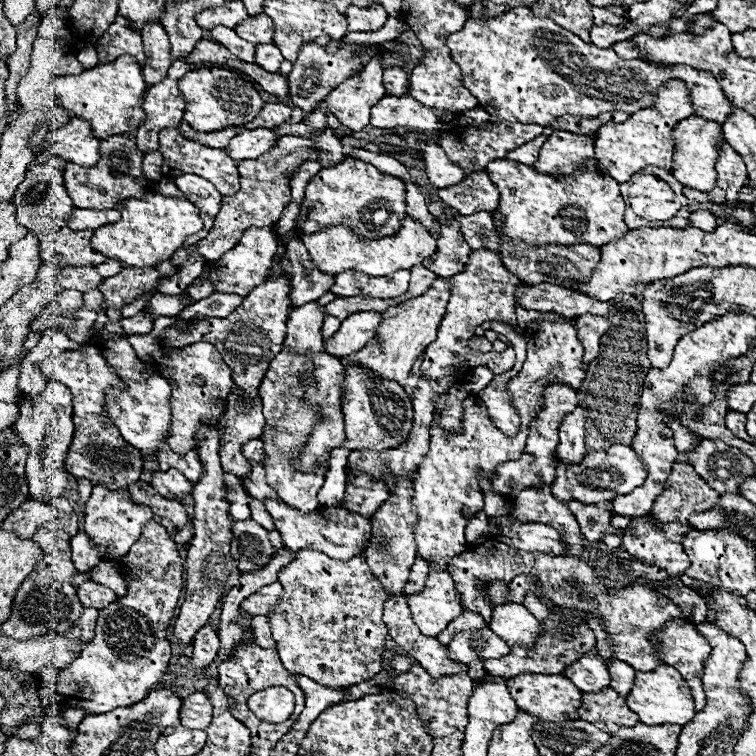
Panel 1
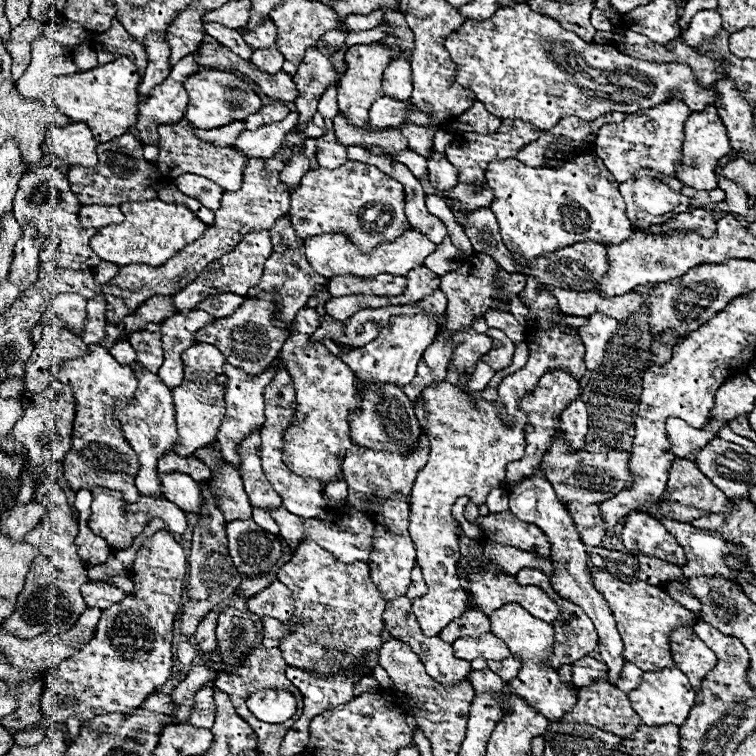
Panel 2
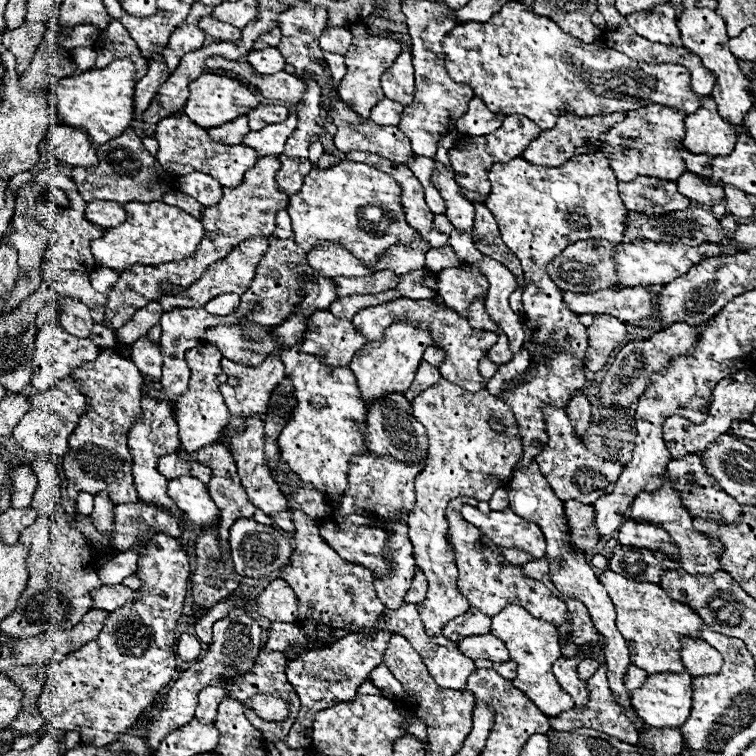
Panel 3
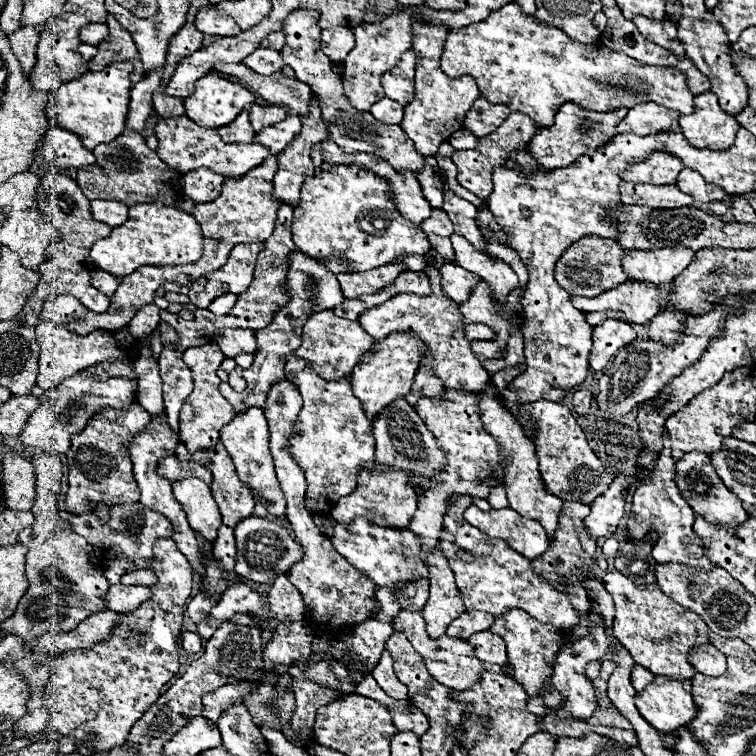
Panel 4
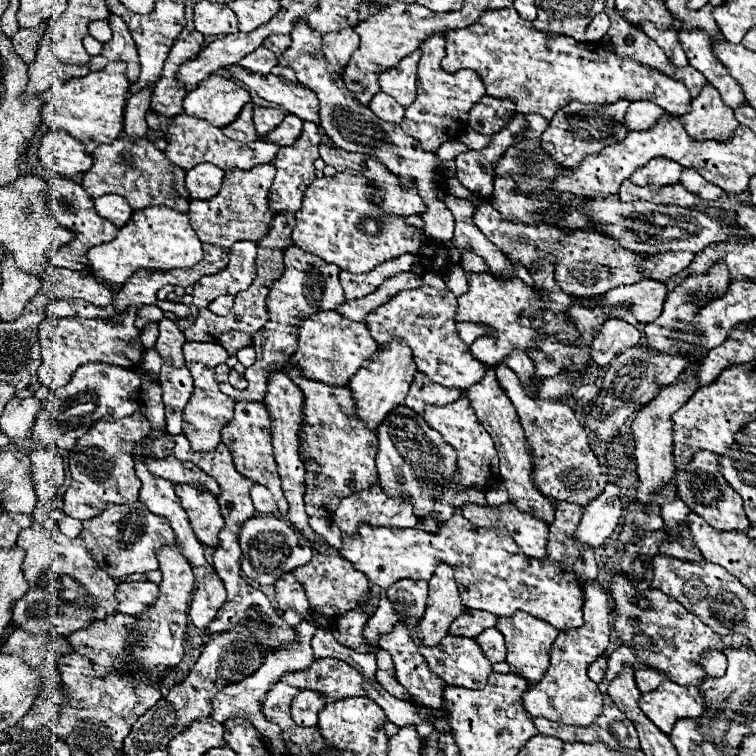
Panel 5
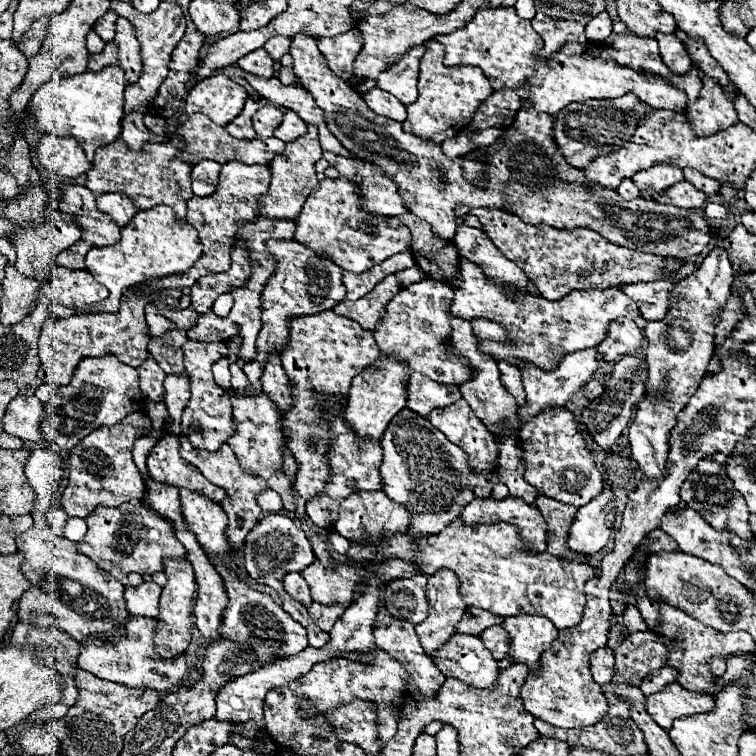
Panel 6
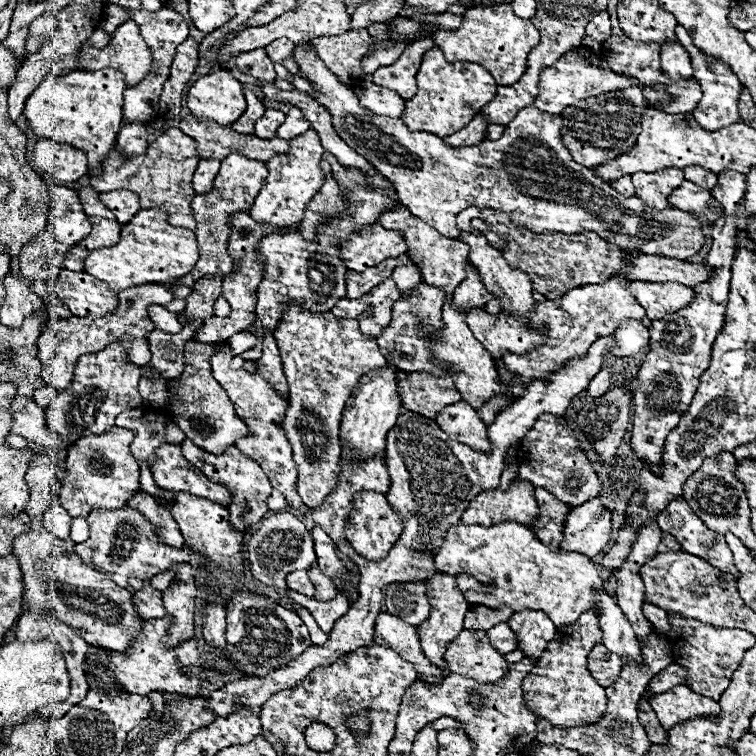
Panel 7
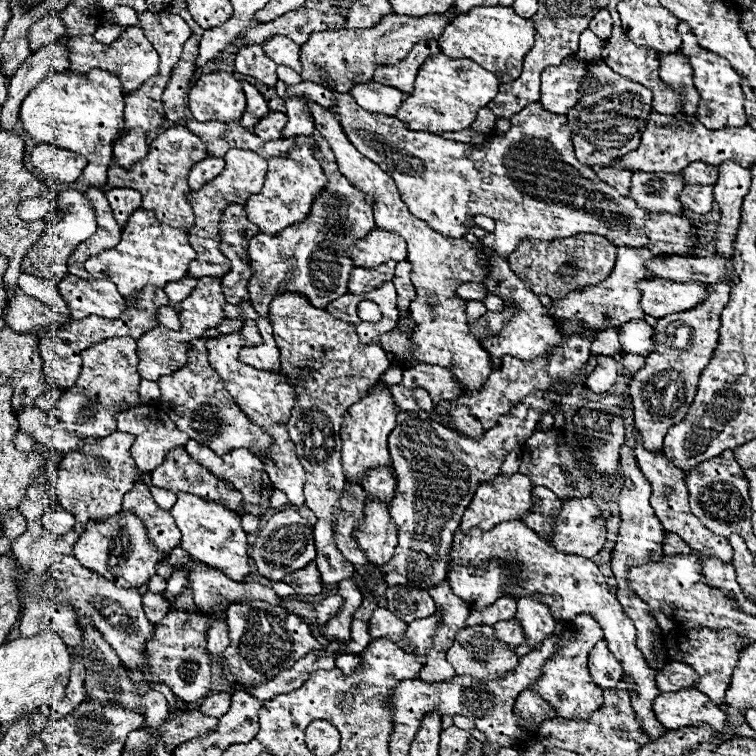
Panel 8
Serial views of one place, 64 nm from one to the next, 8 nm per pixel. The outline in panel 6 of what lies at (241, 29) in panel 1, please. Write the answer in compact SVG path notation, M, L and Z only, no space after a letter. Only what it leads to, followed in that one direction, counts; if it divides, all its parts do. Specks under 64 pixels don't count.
M274 36L274 38L270 38L270 40L266 42L264 50L266 50L274 60L280 60L284 54L288 54L290 44L292 44L290 38L286 38L286 36Z

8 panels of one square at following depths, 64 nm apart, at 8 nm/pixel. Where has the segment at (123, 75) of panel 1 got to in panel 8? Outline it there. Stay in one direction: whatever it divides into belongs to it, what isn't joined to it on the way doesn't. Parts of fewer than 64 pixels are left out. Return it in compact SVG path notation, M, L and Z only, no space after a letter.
M90 70L86 74L52 72L22 100L20 120L24 124L24 132L36 144L50 142L58 148L86 156L88 166L82 176L88 180L90 188L100 190L100 186L106 184L106 172L112 162L112 146L124 120L122 84L104 70Z

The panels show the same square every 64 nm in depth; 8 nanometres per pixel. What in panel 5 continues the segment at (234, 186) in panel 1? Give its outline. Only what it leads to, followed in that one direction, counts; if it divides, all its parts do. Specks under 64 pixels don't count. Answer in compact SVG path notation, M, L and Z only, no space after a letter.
M186 114L174 116L170 126L166 128L164 136L168 140L168 146L166 146L168 160L172 160L174 164L178 164L186 170L190 170L202 162L212 162L212 164L220 166L222 170L232 170L232 168L250 170L258 164L272 162L280 150L280 146L270 142L270 140L256 140L254 144L238 144L236 140L226 140L226 136L222 136L222 128L216 128L206 120L186 116Z

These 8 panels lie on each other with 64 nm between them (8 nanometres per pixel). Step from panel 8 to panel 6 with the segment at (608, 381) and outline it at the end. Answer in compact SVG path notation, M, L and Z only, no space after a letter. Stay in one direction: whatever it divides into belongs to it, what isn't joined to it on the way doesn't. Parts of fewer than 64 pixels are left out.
M596 376L596 378L592 378L592 380L584 386L584 396L590 398L590 400L602 396L602 392L604 392L604 376Z

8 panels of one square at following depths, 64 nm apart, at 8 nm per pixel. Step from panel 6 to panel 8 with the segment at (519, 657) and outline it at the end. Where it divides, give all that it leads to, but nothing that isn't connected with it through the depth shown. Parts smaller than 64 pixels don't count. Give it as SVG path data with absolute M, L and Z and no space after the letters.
M542 594L522 596L518 600L518 612L516 620L520 620L524 632L526 632L526 644L532 648L538 648L540 640L550 636L554 632L554 618L550 608L542 602Z

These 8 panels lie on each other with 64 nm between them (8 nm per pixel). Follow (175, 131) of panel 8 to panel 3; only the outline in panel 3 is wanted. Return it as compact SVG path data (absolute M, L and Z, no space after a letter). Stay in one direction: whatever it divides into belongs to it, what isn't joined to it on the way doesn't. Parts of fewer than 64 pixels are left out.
M132 128L124 130L122 136L102 144L97 147L97 155L100 164L90 166L90 168L74 168L72 170L72 180L78 186L78 192L86 202L94 200L110 200L118 204L128 204L128 202L154 202L162 200L166 192L172 188L176 190L176 178L172 178L164 168L158 164L156 156L152 156L142 140L136 136Z

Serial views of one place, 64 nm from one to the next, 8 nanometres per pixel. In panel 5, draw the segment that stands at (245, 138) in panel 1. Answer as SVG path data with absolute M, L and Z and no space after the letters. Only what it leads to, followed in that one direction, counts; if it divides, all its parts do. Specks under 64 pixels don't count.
M288 114L278 128L274 128L270 134L266 134L266 140L272 140L280 146L290 146L302 134L302 126L304 126L304 122L298 116Z

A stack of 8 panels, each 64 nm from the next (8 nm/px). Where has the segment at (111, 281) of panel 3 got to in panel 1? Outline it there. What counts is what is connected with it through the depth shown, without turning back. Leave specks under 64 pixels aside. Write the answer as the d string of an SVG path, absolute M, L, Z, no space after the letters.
M106 260L106 262L98 264L98 266L96 266L96 270L98 270L98 274L100 274L102 278L108 278L108 276L112 276L112 274L118 274L124 266L126 266L126 264L122 264L122 262L116 262L116 260Z

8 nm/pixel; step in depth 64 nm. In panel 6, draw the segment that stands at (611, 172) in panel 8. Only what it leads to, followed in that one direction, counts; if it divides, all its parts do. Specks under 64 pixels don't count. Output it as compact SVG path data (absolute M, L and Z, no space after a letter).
M626 178L626 180L622 180L620 182L620 186L616 188L616 192L624 198L624 200L632 200L632 198L642 198L642 194L640 194L640 190L634 186L634 182L630 178Z

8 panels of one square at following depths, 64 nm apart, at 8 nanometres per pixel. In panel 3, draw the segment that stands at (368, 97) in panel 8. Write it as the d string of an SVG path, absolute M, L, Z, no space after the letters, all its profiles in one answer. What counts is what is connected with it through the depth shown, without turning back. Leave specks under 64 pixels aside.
M384 98L384 100L380 100L380 102L372 108L370 118L372 118L376 124L380 124L380 126L398 126L398 124L400 124L402 110L404 110L402 104Z

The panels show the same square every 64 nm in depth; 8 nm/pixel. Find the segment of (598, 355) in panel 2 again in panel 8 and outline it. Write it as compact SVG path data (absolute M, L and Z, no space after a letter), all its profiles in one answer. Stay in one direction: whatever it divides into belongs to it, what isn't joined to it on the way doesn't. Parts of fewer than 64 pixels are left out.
M630 320L620 326L620 344L624 352L648 356L654 352L654 328L646 320Z

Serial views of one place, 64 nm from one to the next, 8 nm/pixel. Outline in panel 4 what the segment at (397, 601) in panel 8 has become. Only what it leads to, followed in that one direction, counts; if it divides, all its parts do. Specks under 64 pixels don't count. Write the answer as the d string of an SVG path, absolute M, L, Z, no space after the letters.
M414 580L404 584L404 588L400 588L396 592L398 596L398 604L402 604L402 608L418 608L418 612L424 608L426 600L428 600L428 580Z

